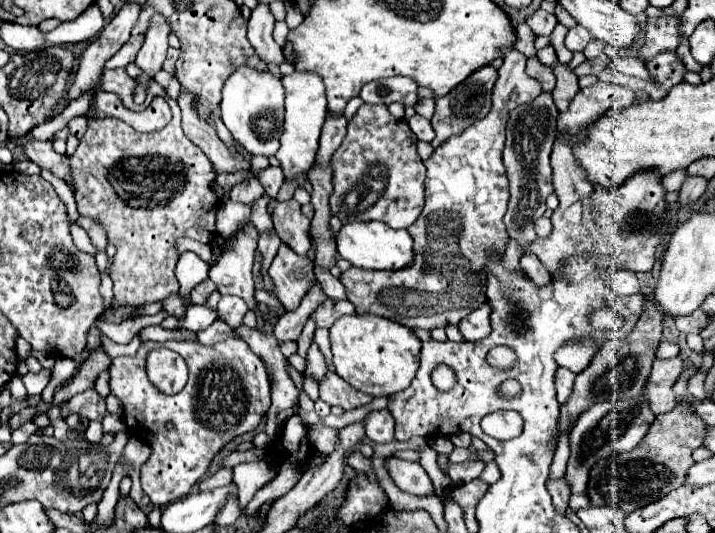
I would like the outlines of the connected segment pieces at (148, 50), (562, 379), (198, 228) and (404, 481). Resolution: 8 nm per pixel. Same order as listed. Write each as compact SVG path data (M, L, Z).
M154 15L150 29L146 33L146 41L136 55L136 65L142 69L142 73L138 77L134 77L134 81L136 81L134 103L138 103L138 105L144 103L148 85L154 81L154 75L162 69L162 63L166 59L166 49L168 49L168 33L170 31L168 31L168 25L164 23L164 19Z
M558 369L556 371L556 391L558 391L558 401L564 403L572 391L572 383L574 383L574 373L568 369Z
M158 83L150 87L152 95L164 95L172 109L172 121L154 133L138 133L128 123L106 117L102 121L88 121L88 129L80 139L76 153L70 157L72 171L76 171L76 203L78 213L98 219L108 231L108 241L116 245L116 255L108 269L114 281L114 299L118 305L146 305L154 301L168 299L180 293L180 283L174 275L178 263L176 241L180 237L190 237L202 243L210 243L216 235L216 207L218 199L210 189L214 181L214 171L200 147L196 147L182 131L180 107L170 99Z
M388 457L384 461L384 467L388 469L392 481L396 483L396 487L400 491L406 491L406 493L412 493L412 495L430 495L430 493L434 493L432 481L430 481L428 473L424 471L424 467L420 463Z

